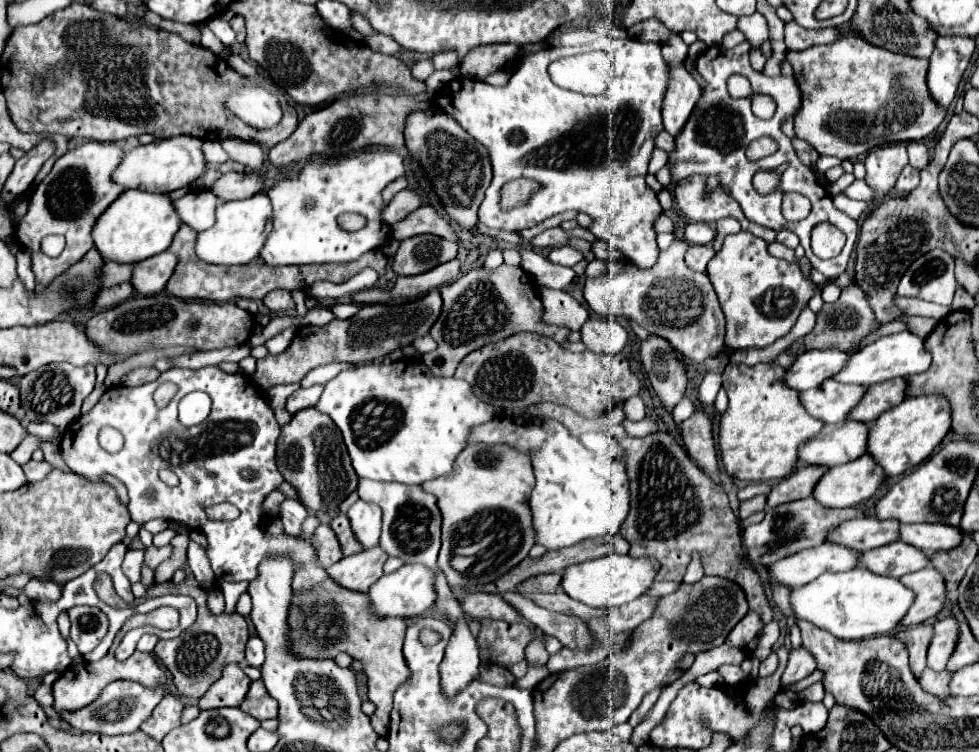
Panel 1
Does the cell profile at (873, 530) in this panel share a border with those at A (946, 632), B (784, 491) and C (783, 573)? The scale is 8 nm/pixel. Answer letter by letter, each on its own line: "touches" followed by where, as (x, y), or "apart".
A: apart
B: apart
C: touches (846, 545)

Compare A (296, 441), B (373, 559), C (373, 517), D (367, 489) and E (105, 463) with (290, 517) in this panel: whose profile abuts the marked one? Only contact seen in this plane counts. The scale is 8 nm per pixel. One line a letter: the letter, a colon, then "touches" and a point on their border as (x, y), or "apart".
A: touches (304, 505)
B: apart
C: apart
D: apart
E: touches (292, 535)

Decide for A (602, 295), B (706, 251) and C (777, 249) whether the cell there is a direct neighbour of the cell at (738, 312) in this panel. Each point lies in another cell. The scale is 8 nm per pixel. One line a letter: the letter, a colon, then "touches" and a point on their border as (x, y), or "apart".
A: touches (719, 305)
B: touches (709, 262)
C: touches (778, 257)

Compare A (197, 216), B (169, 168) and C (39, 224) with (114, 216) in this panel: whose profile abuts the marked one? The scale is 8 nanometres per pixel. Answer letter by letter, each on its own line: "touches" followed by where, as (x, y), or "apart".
A: touches (177, 211)
B: touches (148, 190)
C: touches (102, 215)

